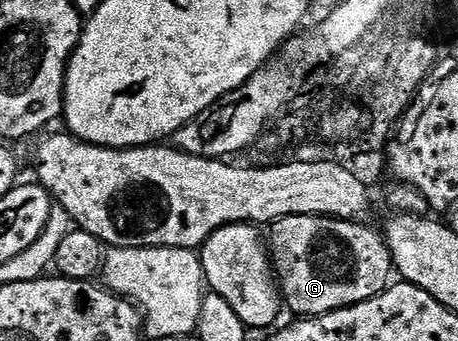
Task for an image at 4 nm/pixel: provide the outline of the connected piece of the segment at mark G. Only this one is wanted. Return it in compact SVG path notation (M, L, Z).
M287 216L281 218L278 222L272 223L267 230L267 249L269 257L273 264L273 272L279 287L279 293L283 299L284 305L289 306L294 310L294 315L297 316L316 316L319 314L326 314L332 310L342 310L348 306L359 304L363 300L371 300L377 294L385 291L386 286L390 285L391 278L389 274L394 273L393 260L389 256L389 247L385 245L384 237L380 233L377 234L369 226L364 226L366 223L361 220L346 220L343 218L324 218L323 216Z

